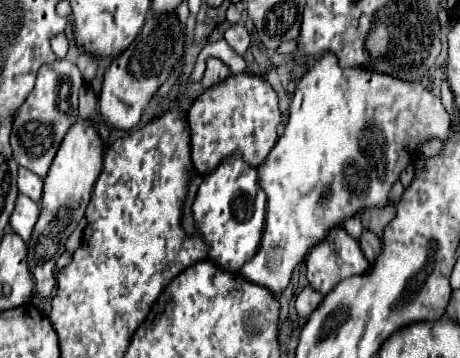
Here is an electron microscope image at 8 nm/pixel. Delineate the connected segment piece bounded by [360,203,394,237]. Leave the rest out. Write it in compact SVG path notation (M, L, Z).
M390 203L388 207L382 207L382 209L362 211L360 217L362 217L362 225L364 225L366 231L374 231L378 237L382 237L384 235L384 227L394 217L394 205Z

